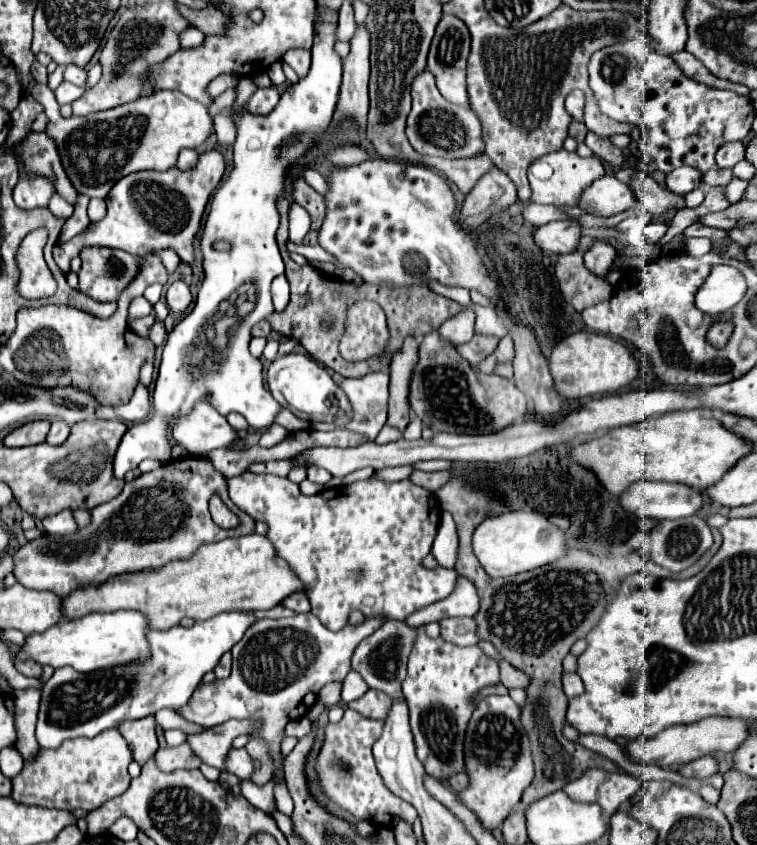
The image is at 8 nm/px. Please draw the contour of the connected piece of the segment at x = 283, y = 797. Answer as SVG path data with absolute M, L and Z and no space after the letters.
M280 783L276 789L276 805L278 805L278 811L282 811L284 815L292 815L292 799L288 795L288 789L286 789L286 783Z

